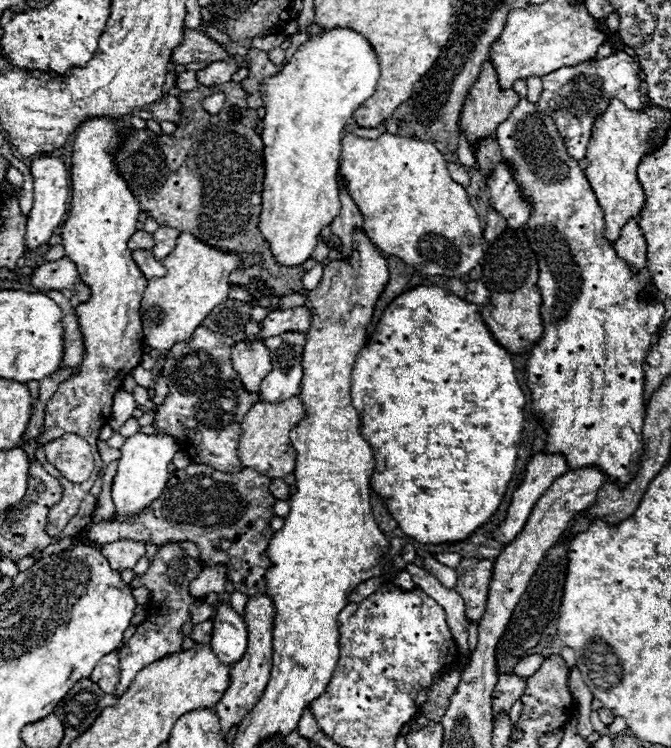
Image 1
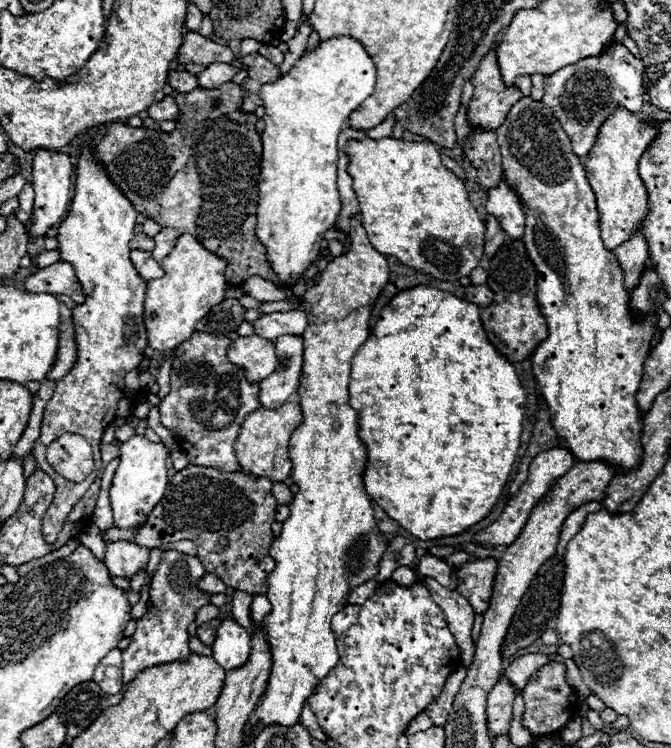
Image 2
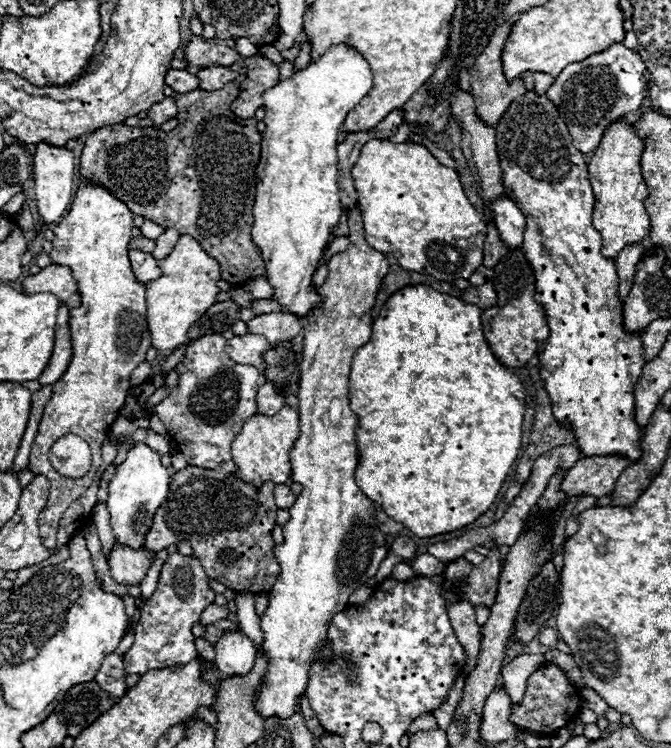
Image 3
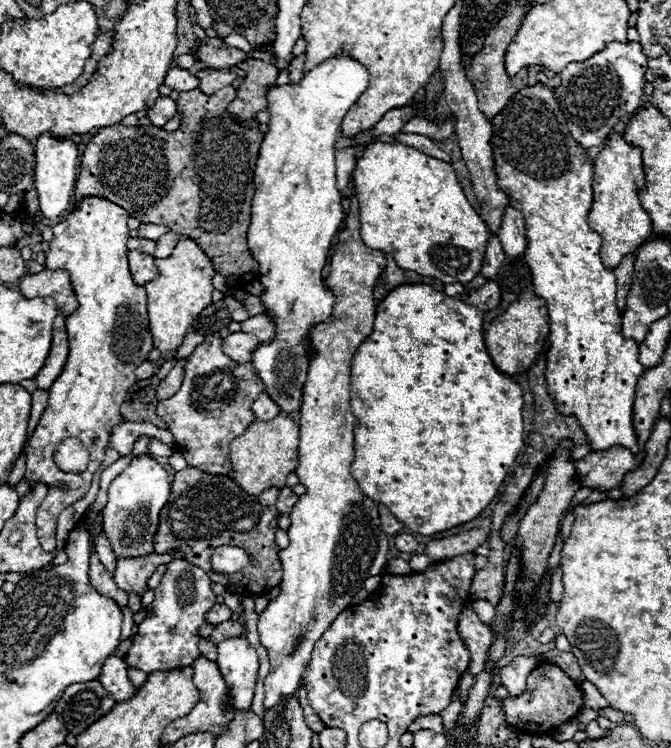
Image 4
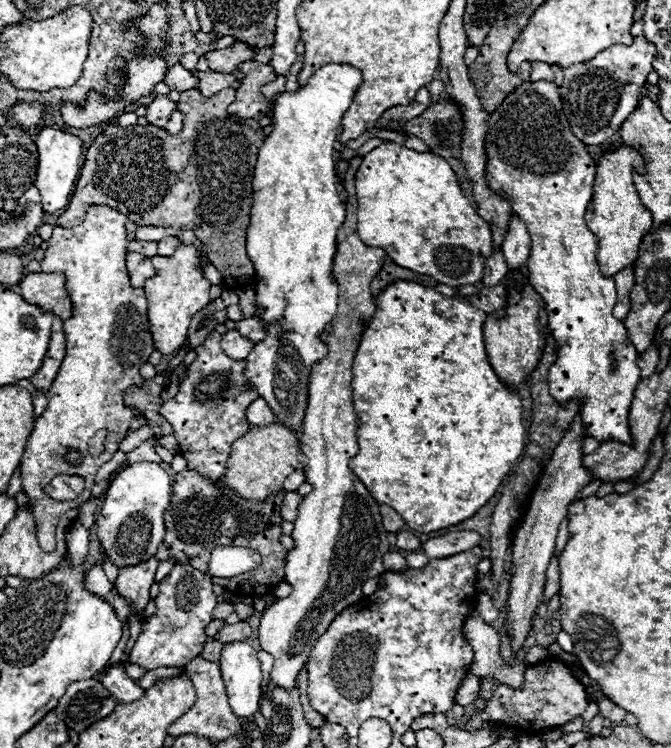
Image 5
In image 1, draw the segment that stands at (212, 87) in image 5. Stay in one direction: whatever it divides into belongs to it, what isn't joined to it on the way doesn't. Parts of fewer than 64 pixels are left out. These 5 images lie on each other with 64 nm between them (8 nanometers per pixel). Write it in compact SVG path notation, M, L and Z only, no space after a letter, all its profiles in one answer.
M218 60L218 62L208 64L204 70L198 70L196 76L198 76L200 84L204 84L204 86L218 86L218 84L230 82L230 78L236 70L238 70L238 66L234 62Z

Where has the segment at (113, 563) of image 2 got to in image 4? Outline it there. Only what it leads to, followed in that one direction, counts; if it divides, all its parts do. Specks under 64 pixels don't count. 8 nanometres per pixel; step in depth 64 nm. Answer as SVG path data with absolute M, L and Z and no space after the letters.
M148 554L136 558L116 558L114 582L126 592L138 592L140 596L146 592L146 582L158 564L168 564L174 556L168 554Z

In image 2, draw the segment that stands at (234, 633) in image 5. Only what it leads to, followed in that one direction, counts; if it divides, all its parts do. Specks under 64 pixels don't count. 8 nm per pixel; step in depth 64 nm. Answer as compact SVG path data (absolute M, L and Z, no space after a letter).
M210 620L210 622L206 624L206 628L204 628L204 624L198 626L198 634L196 634L196 638L198 638L200 642L204 642L206 646L212 646L214 636L216 636L216 626L218 626L218 624L220 624L218 620Z

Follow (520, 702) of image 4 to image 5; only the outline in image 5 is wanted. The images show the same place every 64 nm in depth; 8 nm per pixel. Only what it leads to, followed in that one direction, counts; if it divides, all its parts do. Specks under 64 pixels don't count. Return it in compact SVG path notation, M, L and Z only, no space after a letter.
M546 660L534 664L524 674L524 686L520 690L512 690L506 684L500 684L494 690L494 696L488 700L486 708L470 718L468 730L478 730L486 720L500 722L512 728L520 728L526 732L538 732L550 726L562 726L586 710L586 690L584 686L570 674L570 670L558 660Z

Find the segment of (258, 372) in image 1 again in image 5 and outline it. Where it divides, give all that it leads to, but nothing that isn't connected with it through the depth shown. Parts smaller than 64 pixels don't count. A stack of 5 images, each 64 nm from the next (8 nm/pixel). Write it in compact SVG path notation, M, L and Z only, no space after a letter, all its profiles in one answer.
M228 330L222 336L222 350L232 358L232 360L246 360L250 350L254 348L254 342L248 340L246 336L238 334L236 330Z

